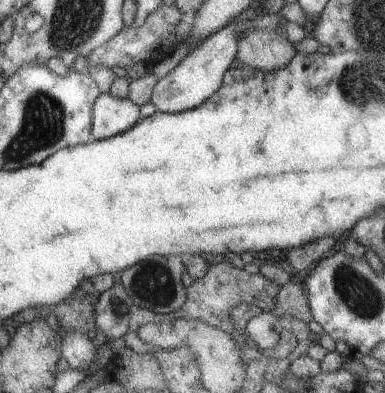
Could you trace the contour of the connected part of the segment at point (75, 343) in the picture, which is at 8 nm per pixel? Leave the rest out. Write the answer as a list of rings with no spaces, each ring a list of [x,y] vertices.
[[[80,330],[64,333],[60,342],[60,356],[68,363],[70,369],[85,371],[95,360],[95,347],[86,333]]]

